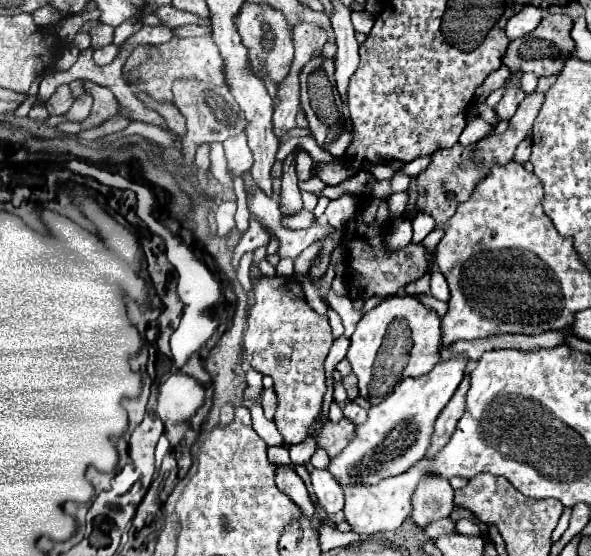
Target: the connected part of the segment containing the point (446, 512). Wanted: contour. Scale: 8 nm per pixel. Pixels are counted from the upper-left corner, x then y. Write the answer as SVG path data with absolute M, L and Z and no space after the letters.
M424 475L412 495L410 521L418 529L424 529L438 519L450 517L454 507L452 497L454 491L446 479L440 479L436 475Z

